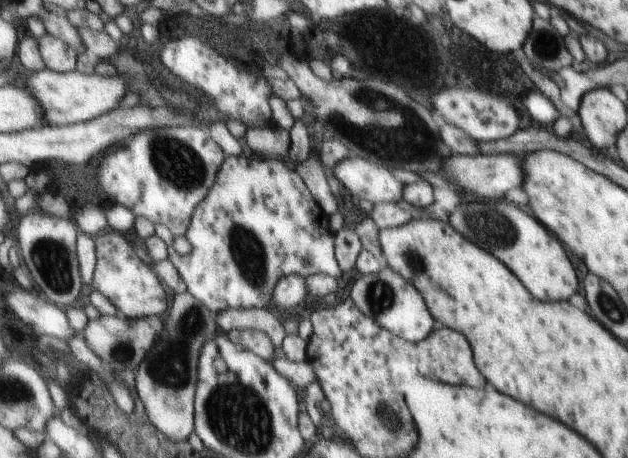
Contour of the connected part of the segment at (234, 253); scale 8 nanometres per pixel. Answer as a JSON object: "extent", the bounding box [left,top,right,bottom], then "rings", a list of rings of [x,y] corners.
{"extent":[156,156,342,315],"rings":[[[228,156],[224,170],[220,170],[212,194],[204,198],[192,215],[190,226],[185,234],[191,251],[187,255],[174,250],[174,237],[168,226],[158,223],[156,234],[169,248],[169,260],[180,278],[200,302],[203,302],[215,315],[228,309],[266,309],[273,307],[275,287],[280,280],[291,274],[305,277],[318,273],[329,274],[334,278],[342,276],[342,268],[335,255],[335,233],[330,229],[329,214],[320,206],[302,176],[282,164],[280,160],[260,160],[248,156]]]}

